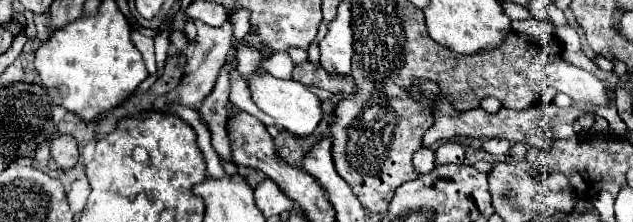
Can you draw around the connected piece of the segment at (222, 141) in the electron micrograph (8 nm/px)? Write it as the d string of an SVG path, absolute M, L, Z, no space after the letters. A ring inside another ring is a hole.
M231 55L229 61L223 65L223 71L219 73L219 79L211 91L211 95L201 103L201 115L211 127L211 137L213 137L213 149L219 153L223 159L231 159L231 149L229 149L229 137L225 129L225 121L229 117L229 75L237 69L237 57Z

